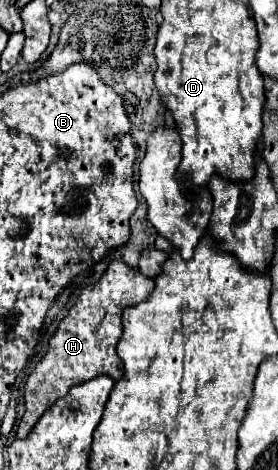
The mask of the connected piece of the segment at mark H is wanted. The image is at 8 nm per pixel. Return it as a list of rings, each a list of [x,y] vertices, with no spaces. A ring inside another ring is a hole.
[[[112,260],[102,274],[102,278],[94,284],[94,288],[84,288],[70,308],[66,318],[58,324],[56,332],[50,338],[50,346],[42,360],[34,366],[26,380],[26,412],[16,428],[18,438],[26,438],[38,418],[62,396],[68,394],[70,386],[92,380],[94,376],[106,374],[118,380],[124,374],[124,366],[120,356],[116,354],[116,344],[122,336],[122,308],[128,304],[138,304],[148,298],[154,290],[154,280],[140,274],[140,270]]]

